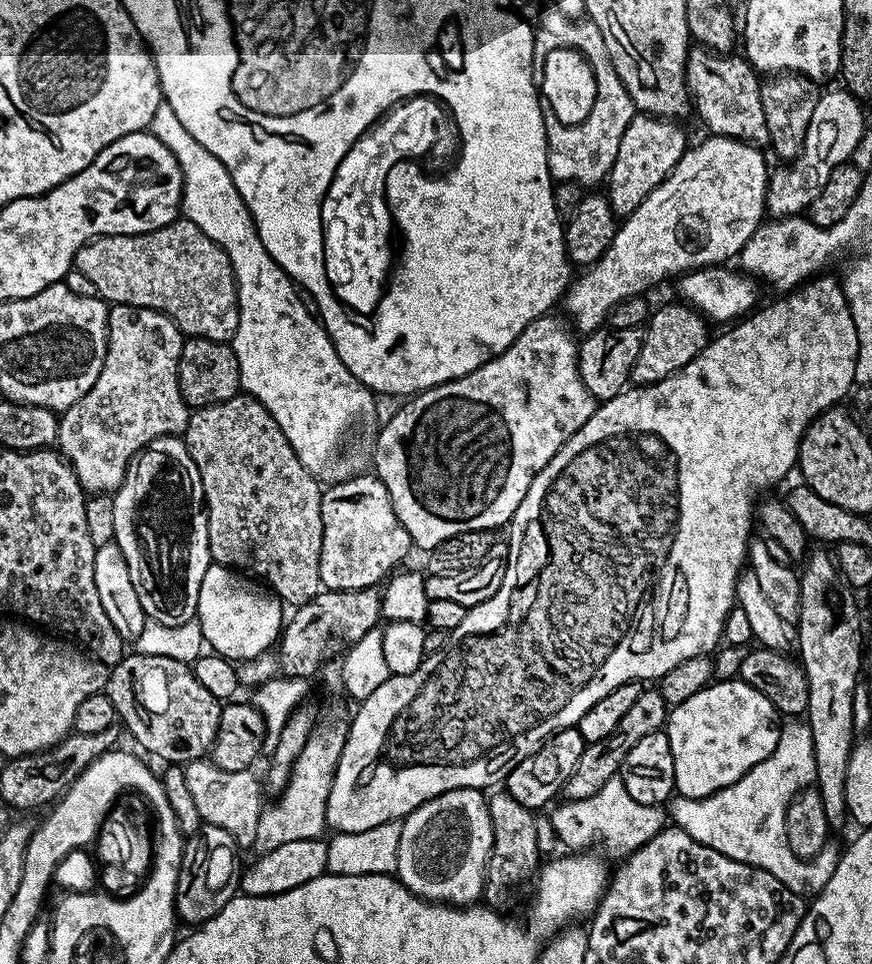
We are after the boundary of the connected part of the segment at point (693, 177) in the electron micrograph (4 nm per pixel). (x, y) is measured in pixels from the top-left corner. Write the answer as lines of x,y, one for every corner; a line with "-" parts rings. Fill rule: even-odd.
709,135
701,144
693,143
674,170
650,195
617,227
614,242
598,258
596,263
585,267
584,272
569,283
562,308
572,315
575,331
580,334
595,332
608,319
608,312
618,302
631,296
647,293
651,284
667,276
679,277
695,268
723,265
728,259
739,257
742,246
754,235
766,216
768,202
768,177
770,167
757,145
744,139

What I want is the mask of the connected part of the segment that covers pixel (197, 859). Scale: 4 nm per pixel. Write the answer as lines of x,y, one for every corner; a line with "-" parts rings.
201,823
194,835
187,837
183,845
184,857
180,863
176,877
176,902
174,912
181,916
188,926
203,926
226,902
238,895
242,867
236,861
238,845
236,839
222,826

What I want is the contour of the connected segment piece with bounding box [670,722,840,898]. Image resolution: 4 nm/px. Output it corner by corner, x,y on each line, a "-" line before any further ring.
788,722
781,727
778,746
758,766
754,766
738,782
726,786
720,792
707,796
701,800
691,800
689,796
677,795
670,804
670,820
675,827
680,828
690,838
718,850
718,854
726,854
726,858
734,858
743,864
766,870
778,878
794,894
805,898
815,898
830,882
834,870
840,861
839,855
832,856
833,849
826,847
820,851
813,860
800,860
790,850
786,842
786,810
790,802
799,792
813,787
816,782
816,763
814,762
814,742
812,741
812,728
806,722

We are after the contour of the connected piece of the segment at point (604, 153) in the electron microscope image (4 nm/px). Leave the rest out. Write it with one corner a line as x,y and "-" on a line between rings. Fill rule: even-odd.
594,58
594,64
598,68
598,78
604,84
604,78
608,74
608,96
600,96
592,118
584,126
574,128
562,128
550,120
548,110
542,110
544,125
550,126
546,130
548,139
548,173
553,181
579,184
585,190
592,190
595,184
603,185
608,179
608,171
614,166
614,158
618,158
618,145
622,143
622,134
626,134
626,126
630,126
633,116
637,115
638,109
632,104
630,94
626,86
622,86
622,78
611,64
609,68
604,66
604,60

